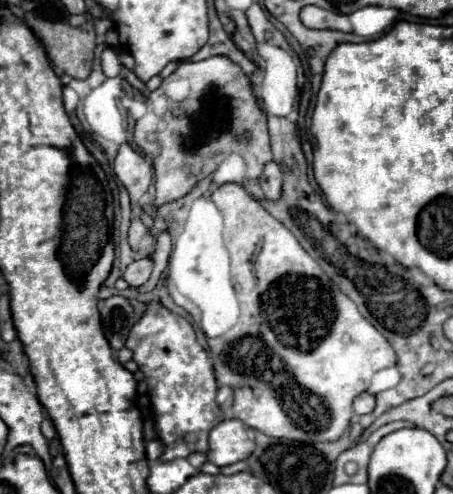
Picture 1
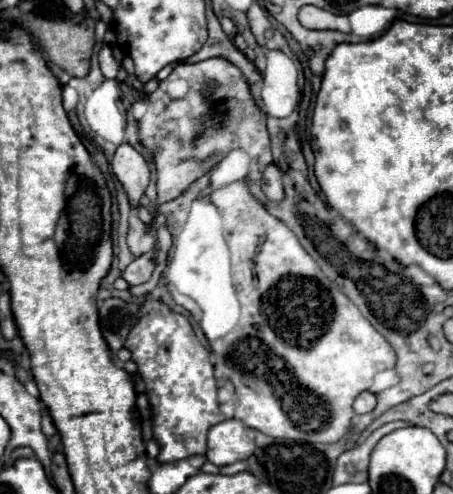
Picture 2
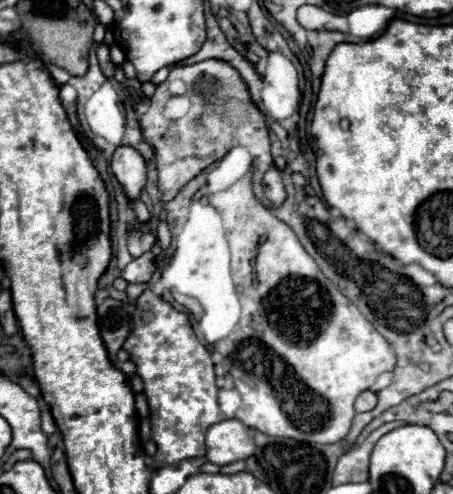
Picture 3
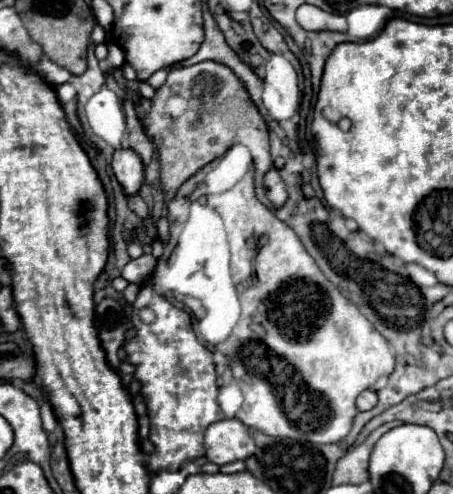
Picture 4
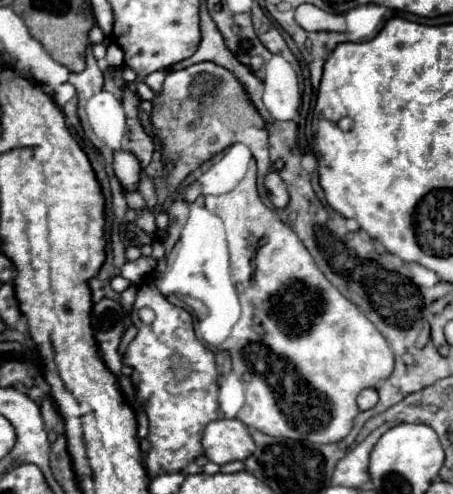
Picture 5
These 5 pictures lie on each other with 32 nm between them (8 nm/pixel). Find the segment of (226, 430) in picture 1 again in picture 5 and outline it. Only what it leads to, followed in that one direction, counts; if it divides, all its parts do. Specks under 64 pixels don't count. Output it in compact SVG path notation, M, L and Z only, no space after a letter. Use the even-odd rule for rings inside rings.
M214 420L206 426L202 446L210 462L228 464L234 460L246 460L256 450L248 428L240 420Z

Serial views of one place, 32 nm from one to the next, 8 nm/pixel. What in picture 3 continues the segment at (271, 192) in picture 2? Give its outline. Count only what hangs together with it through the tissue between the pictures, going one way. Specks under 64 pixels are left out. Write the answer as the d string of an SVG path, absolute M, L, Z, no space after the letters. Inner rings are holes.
M274 166L268 168L268 172L264 174L264 194L276 206L280 206L286 200L286 190L284 190L284 182L282 182L280 170L274 168Z

